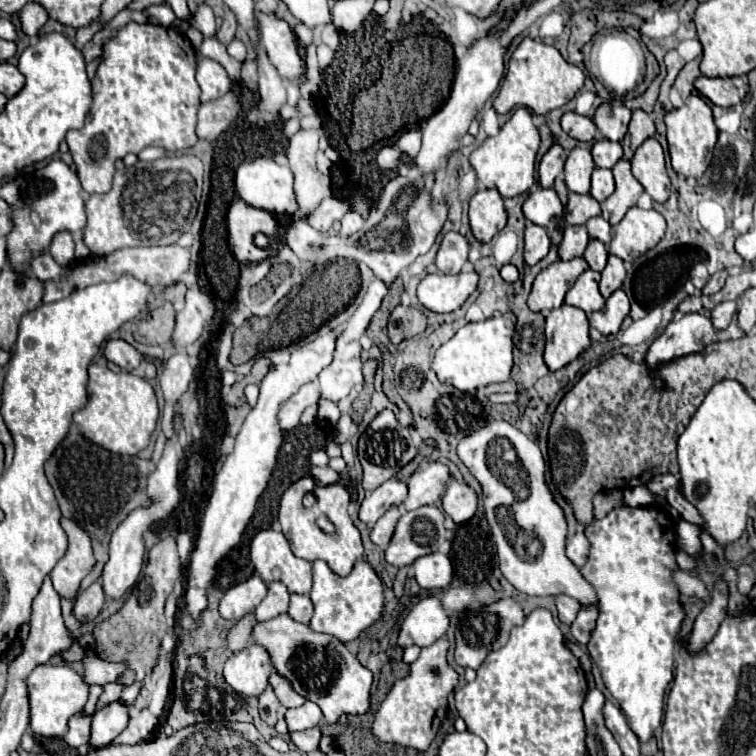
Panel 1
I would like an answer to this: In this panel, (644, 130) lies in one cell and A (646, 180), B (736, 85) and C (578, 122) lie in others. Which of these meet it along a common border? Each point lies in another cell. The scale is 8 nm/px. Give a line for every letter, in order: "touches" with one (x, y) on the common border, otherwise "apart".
A: touches (640, 145)
B: apart
C: apart

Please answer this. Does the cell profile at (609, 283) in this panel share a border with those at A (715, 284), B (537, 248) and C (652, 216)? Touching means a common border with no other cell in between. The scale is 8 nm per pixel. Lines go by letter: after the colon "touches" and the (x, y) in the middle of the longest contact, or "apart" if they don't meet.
A: apart
B: apart
C: touches (619, 257)

